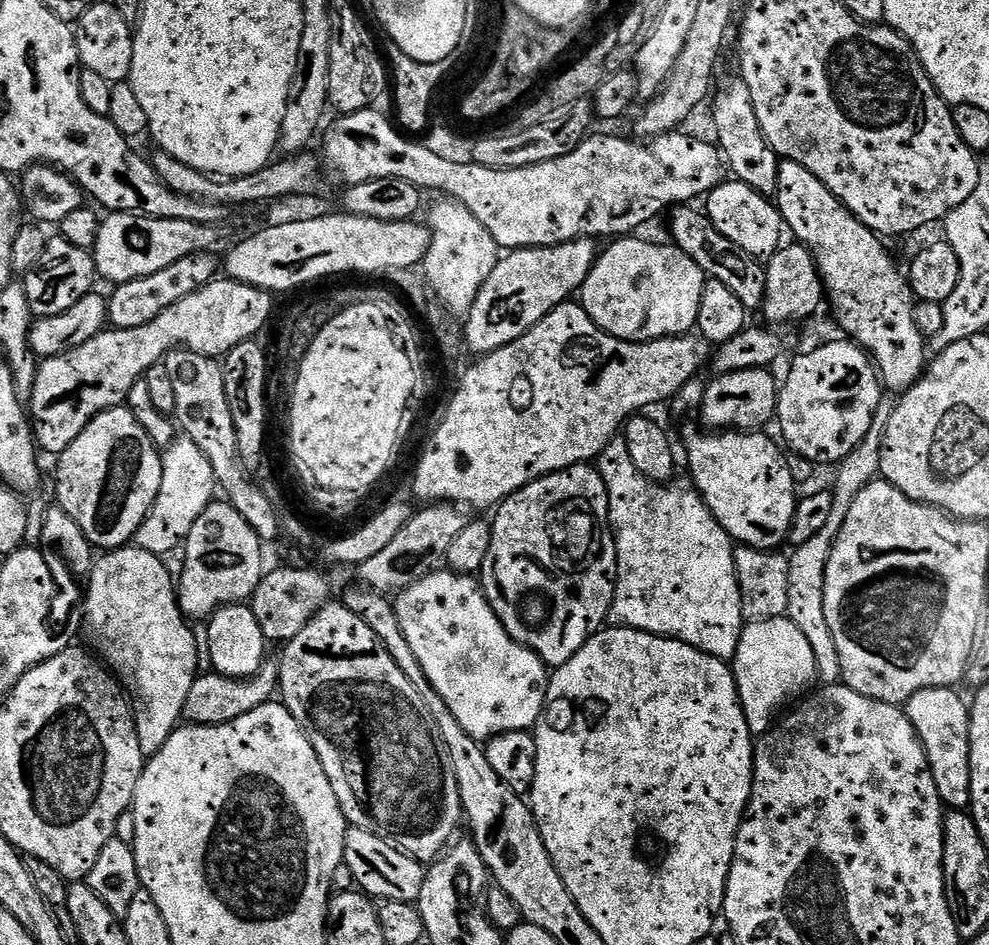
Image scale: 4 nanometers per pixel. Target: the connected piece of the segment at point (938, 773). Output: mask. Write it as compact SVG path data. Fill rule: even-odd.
M955 687L918 690L908 700L906 711L924 747L940 800L949 809L964 810L972 803L970 704L956 691Z

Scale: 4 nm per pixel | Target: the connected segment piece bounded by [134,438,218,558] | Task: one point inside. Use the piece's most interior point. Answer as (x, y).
(188, 483)

